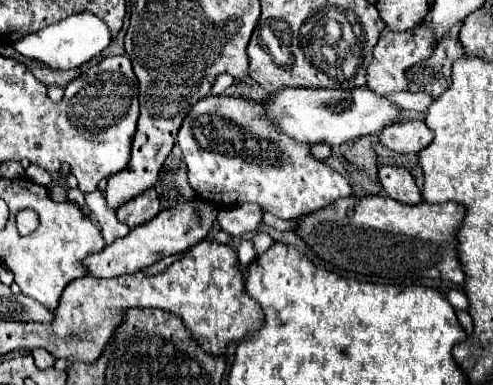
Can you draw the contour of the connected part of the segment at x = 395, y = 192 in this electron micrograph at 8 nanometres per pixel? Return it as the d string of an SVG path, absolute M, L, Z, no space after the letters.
M379 165L379 181L385 193L399 203L417 205L421 201L421 189L417 187L413 175L405 167Z

